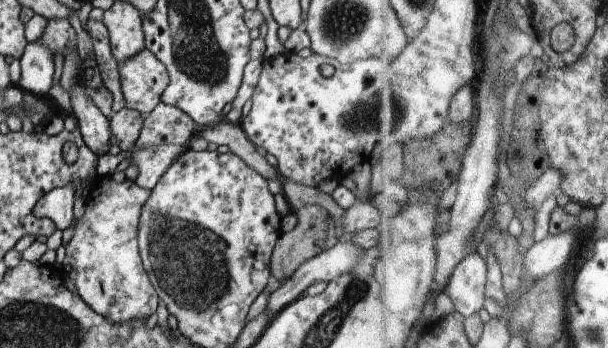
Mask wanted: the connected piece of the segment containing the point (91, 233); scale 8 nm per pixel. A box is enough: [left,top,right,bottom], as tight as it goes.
[60,176,160,324]

